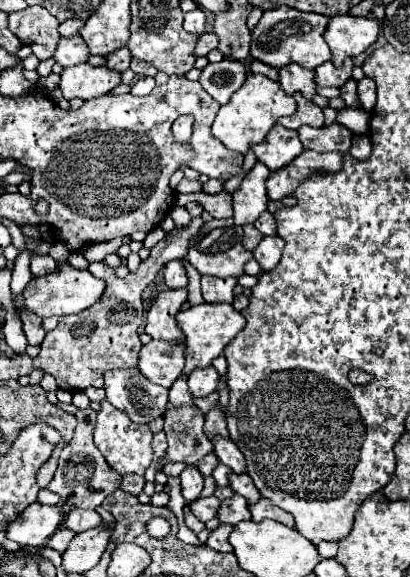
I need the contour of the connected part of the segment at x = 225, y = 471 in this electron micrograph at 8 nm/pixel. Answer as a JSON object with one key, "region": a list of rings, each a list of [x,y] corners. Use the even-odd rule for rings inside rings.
{"region":[[[220,463],[213,471],[212,476],[216,483],[220,487],[229,486],[228,475],[232,473],[232,470]]]}

